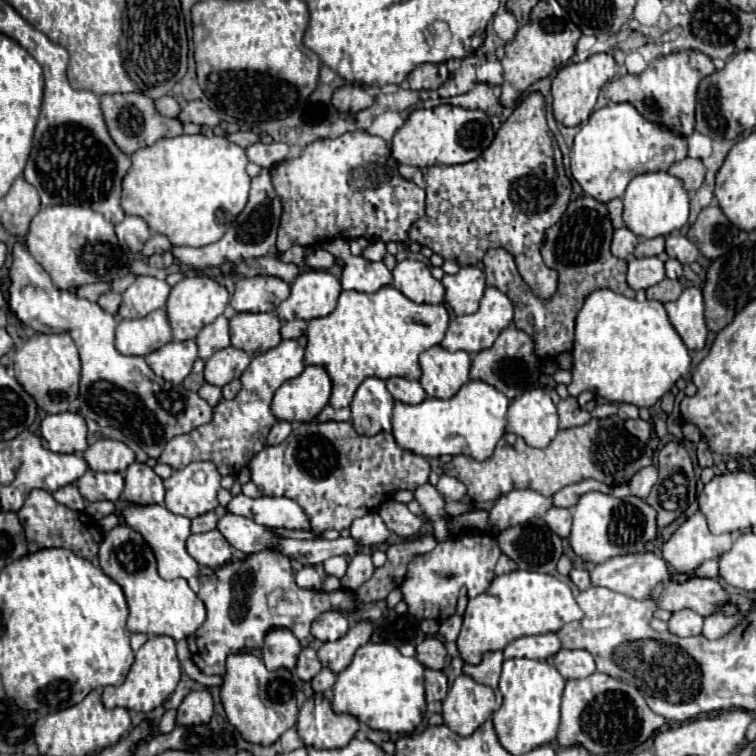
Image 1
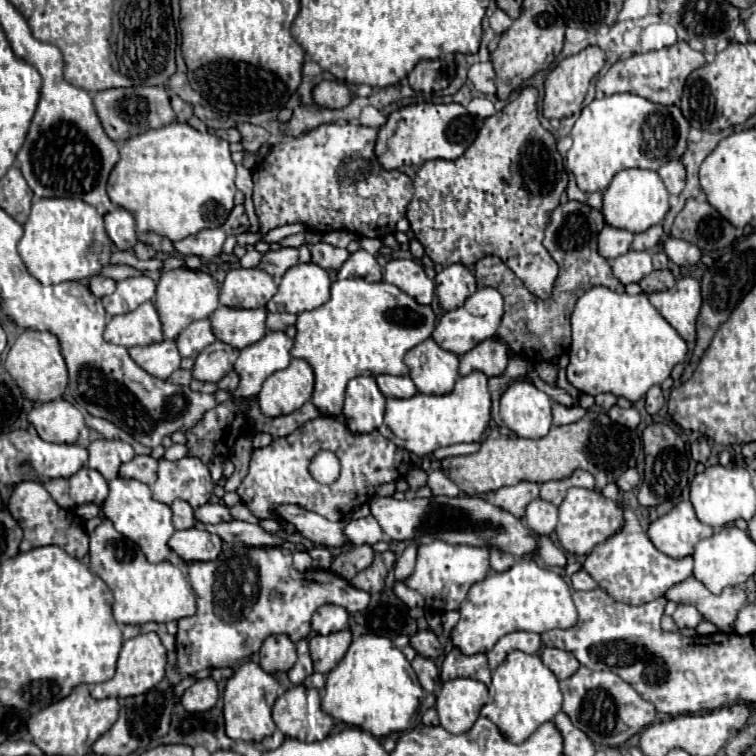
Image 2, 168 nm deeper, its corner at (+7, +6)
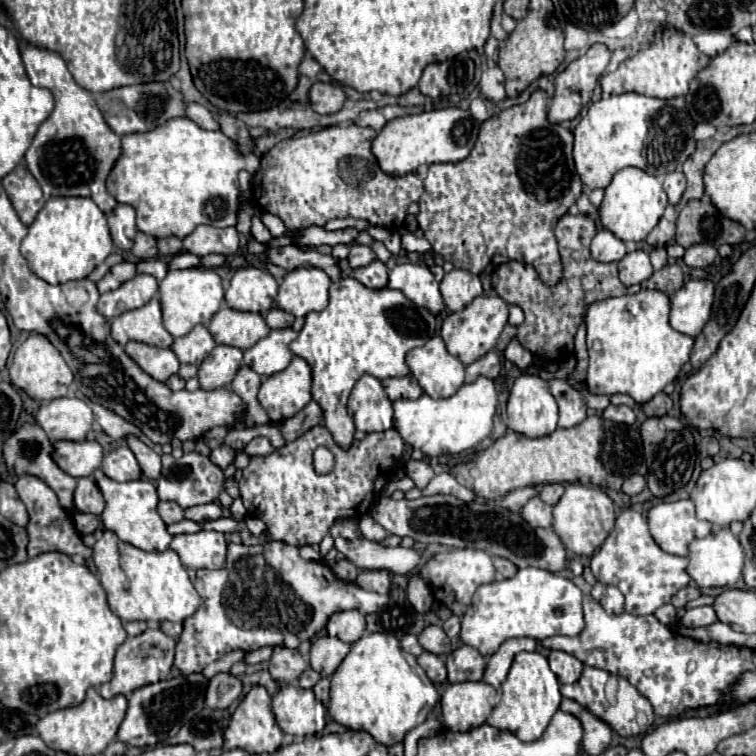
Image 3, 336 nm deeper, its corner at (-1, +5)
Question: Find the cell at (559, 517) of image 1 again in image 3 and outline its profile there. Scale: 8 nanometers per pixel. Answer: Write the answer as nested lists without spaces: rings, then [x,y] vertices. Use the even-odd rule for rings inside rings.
[[[533,497],[521,511],[523,519],[531,523],[531,527],[551,527],[553,523],[553,507],[543,503],[539,497]]]

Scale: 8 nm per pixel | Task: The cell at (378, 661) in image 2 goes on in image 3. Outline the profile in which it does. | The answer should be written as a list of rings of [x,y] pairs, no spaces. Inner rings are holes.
[[[371,633],[351,645],[349,655],[333,673],[329,713],[347,729],[367,731],[377,743],[391,747],[421,725],[439,699],[434,683],[417,664],[417,657],[401,647],[401,639]]]

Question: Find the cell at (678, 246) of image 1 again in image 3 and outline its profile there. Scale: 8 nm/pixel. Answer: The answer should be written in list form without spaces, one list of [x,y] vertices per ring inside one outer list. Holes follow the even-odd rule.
[[[699,243],[699,245],[691,245],[685,249],[683,261],[689,267],[709,267],[717,257],[717,249],[709,243]]]

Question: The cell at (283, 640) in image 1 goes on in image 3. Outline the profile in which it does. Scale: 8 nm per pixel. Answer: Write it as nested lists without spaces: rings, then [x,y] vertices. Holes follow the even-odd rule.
[[[275,647],[271,659],[269,659],[269,673],[273,675],[275,681],[289,683],[297,679],[305,671],[307,663],[301,657],[297,649],[287,649],[287,647]]]

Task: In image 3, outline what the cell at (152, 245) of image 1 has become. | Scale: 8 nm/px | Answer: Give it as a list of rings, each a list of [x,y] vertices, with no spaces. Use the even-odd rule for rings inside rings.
[[[165,237],[165,239],[159,239],[157,247],[161,257],[173,257],[183,251],[183,241],[179,237]]]

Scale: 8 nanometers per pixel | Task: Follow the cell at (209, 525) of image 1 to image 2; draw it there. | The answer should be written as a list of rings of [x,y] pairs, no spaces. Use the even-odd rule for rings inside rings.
[[[175,500],[169,508],[173,512],[173,526],[175,526],[175,530],[187,530],[187,528],[191,528],[195,524],[193,508],[187,506],[187,502]]]

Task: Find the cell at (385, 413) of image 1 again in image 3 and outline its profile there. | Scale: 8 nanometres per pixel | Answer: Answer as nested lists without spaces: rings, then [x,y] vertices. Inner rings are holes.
[[[363,375],[349,397],[349,413],[353,415],[355,427],[363,433],[386,431],[393,427],[393,406],[379,379]]]

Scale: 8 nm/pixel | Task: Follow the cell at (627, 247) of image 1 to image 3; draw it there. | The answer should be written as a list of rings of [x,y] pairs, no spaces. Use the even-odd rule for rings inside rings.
[[[601,229],[593,241],[591,241],[591,257],[595,261],[603,261],[603,263],[609,263],[609,261],[619,261],[623,259],[623,255],[627,255],[627,245],[611,231],[607,229]]]

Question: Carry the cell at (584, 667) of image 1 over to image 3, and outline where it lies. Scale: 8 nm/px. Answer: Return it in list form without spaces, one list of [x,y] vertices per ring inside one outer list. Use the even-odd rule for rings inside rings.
[[[551,651],[549,665],[559,683],[575,683],[583,671],[583,663],[565,651]]]

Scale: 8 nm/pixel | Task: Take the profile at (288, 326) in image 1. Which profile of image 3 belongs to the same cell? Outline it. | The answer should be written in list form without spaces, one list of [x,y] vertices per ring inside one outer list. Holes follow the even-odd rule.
[[[271,309],[271,311],[267,313],[265,321],[267,321],[267,325],[269,325],[271,329],[283,329],[283,327],[291,327],[293,321],[295,321],[295,317],[293,317],[291,313],[287,313],[287,311]]]

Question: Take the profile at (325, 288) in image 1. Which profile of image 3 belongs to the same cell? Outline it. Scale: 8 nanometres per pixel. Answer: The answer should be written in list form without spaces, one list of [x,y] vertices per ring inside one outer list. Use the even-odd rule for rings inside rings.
[[[301,267],[293,269],[281,283],[277,295],[277,307],[305,317],[309,311],[323,311],[329,303],[331,279],[323,269]]]

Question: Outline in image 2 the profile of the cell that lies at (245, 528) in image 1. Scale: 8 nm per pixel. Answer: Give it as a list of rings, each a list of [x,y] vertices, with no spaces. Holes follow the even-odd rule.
[[[203,504],[195,508],[195,520],[201,520],[205,524],[217,524],[217,522],[229,522],[231,514],[225,504]]]

